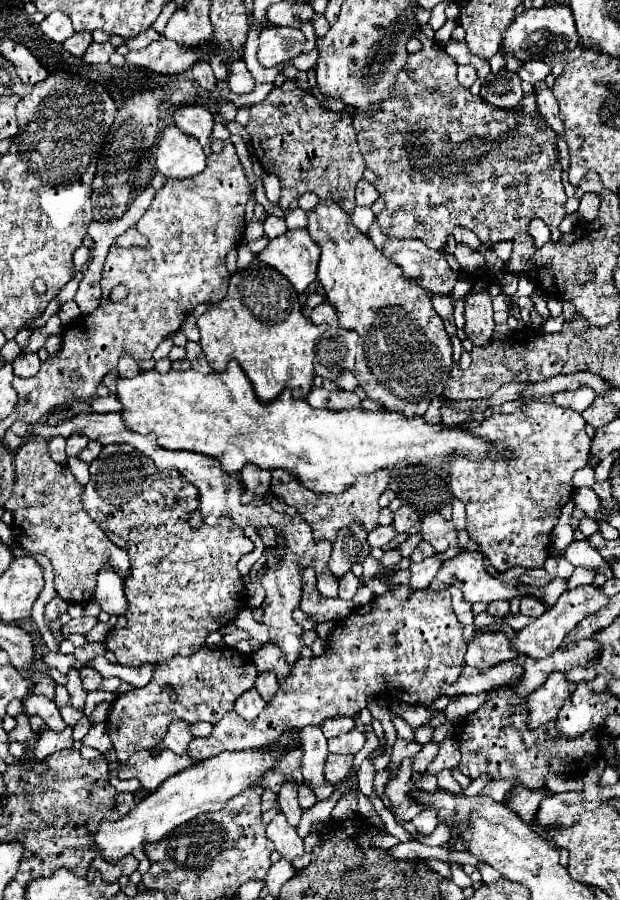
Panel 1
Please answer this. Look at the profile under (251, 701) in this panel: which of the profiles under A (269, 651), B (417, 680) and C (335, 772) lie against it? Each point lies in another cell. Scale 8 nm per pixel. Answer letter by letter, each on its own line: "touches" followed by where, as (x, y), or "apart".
A: apart
B: touches (253, 719)
C: apart

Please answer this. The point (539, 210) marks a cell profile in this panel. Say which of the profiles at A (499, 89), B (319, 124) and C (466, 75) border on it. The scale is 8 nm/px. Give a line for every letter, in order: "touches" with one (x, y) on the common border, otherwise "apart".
A: touches (493, 105)
B: touches (357, 141)
C: touches (458, 80)

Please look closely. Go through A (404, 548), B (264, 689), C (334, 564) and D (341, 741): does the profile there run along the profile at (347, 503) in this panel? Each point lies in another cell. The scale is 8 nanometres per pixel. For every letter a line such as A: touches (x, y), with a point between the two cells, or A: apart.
A: apart
B: apart
C: touches (348, 525)
D: apart

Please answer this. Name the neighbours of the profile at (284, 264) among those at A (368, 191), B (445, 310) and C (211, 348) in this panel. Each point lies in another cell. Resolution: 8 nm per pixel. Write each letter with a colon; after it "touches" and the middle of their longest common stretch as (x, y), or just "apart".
A: apart
B: apart
C: touches (280, 273)

